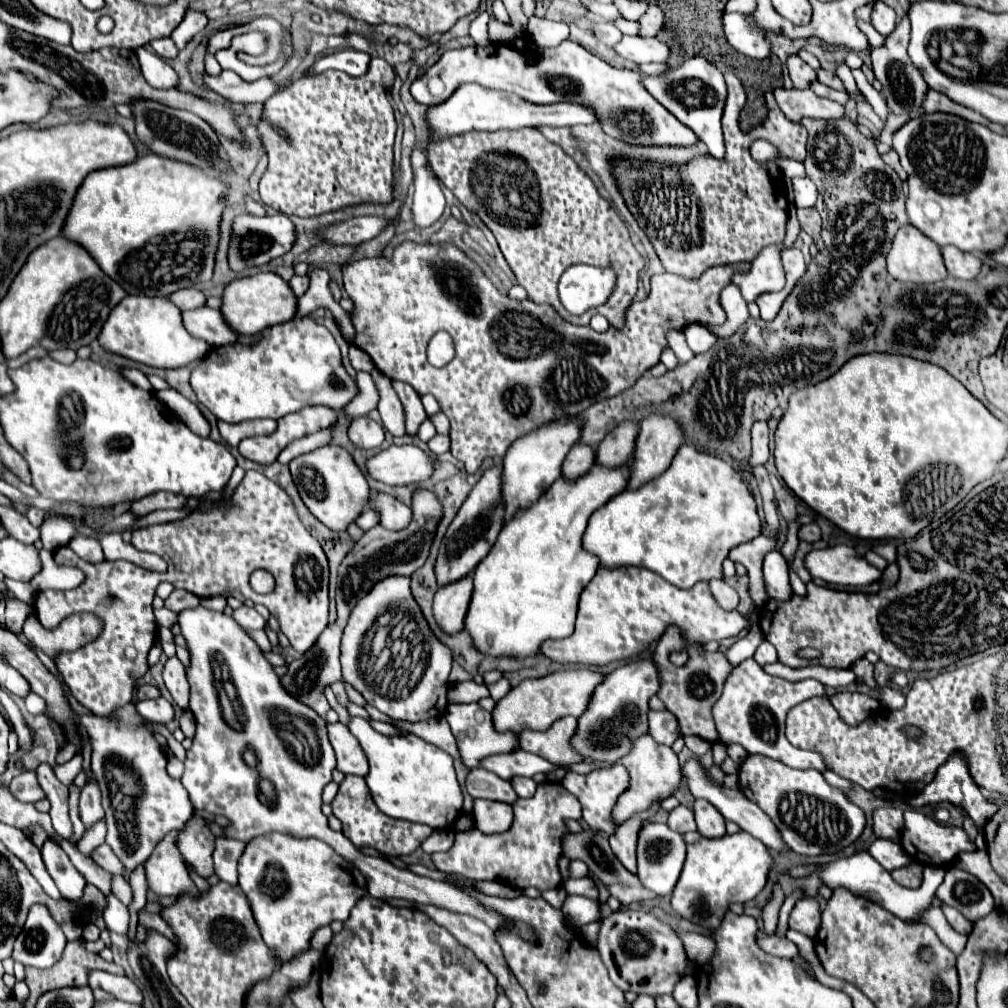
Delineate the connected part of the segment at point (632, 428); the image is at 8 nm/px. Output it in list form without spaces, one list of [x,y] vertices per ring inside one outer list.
[[[624,421],[622,425],[618,425],[596,447],[596,465],[622,467],[624,463],[628,463],[634,451],[636,435],[638,435],[638,423]]]

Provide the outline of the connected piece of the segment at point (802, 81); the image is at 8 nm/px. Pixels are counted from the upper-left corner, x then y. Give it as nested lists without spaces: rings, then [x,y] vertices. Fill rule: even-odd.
[[[796,53],[786,59],[786,65],[788,65],[790,79],[792,79],[794,87],[800,87],[800,89],[808,87],[808,83],[816,79],[816,71],[808,63],[804,63]]]

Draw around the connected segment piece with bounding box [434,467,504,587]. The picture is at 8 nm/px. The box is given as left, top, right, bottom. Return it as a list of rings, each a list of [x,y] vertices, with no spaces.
[[[500,467],[486,469],[482,479],[474,485],[468,499],[460,507],[454,521],[450,523],[450,527],[442,539],[442,545],[438,549],[438,557],[436,557],[436,565],[434,565],[434,573],[438,577],[438,587],[450,585],[458,579],[468,577],[476,569],[476,565],[488,555],[488,549],[496,543],[496,537],[504,523],[504,503],[502,503],[502,495],[500,495],[500,489],[502,489],[500,473],[502,473]]]

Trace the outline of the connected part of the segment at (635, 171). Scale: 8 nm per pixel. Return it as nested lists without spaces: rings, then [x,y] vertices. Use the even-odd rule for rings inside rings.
[[[724,73],[724,77],[728,83],[728,101],[722,117],[726,145],[722,161],[710,153],[696,157],[686,165],[662,165],[640,159],[634,159],[632,163],[630,157],[616,159],[618,185],[662,185],[662,189],[646,187],[622,191],[622,197],[654,245],[664,269],[686,279],[698,279],[706,269],[716,265],[752,261],[766,245],[784,241],[788,205],[782,185],[776,189],[776,181],[782,179],[782,173],[774,161],[754,161],[754,157],[750,157],[750,145],[756,139],[766,139],[772,145],[778,145],[778,153],[782,153],[782,157],[796,161],[804,161],[806,157],[806,129],[800,123],[794,125],[792,121],[786,121],[786,115],[778,109],[771,91],[765,94],[769,109],[766,123],[750,133],[742,133],[738,127],[738,115],[746,105],[746,91],[734,73]],[[640,173],[648,173],[648,179]],[[706,173],[710,173],[710,181]]]

